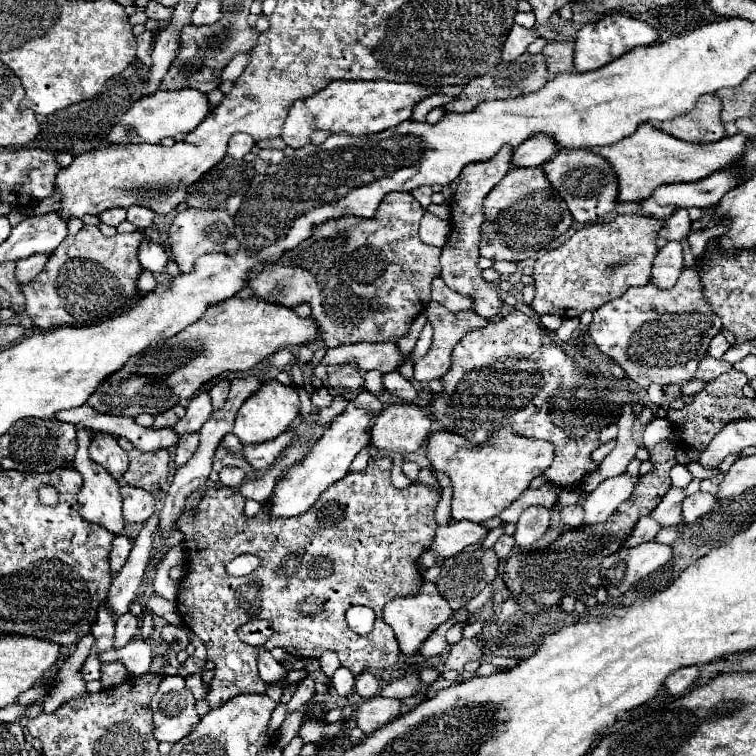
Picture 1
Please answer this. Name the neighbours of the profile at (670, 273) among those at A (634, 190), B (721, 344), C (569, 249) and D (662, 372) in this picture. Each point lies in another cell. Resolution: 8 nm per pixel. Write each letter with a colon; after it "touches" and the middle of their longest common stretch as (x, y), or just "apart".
A: apart
B: apart
C: touches (651, 265)
D: touches (669, 288)

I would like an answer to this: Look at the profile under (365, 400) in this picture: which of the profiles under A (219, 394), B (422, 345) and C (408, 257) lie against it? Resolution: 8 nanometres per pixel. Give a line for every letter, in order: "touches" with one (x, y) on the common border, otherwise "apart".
A: apart
B: apart
C: apart

